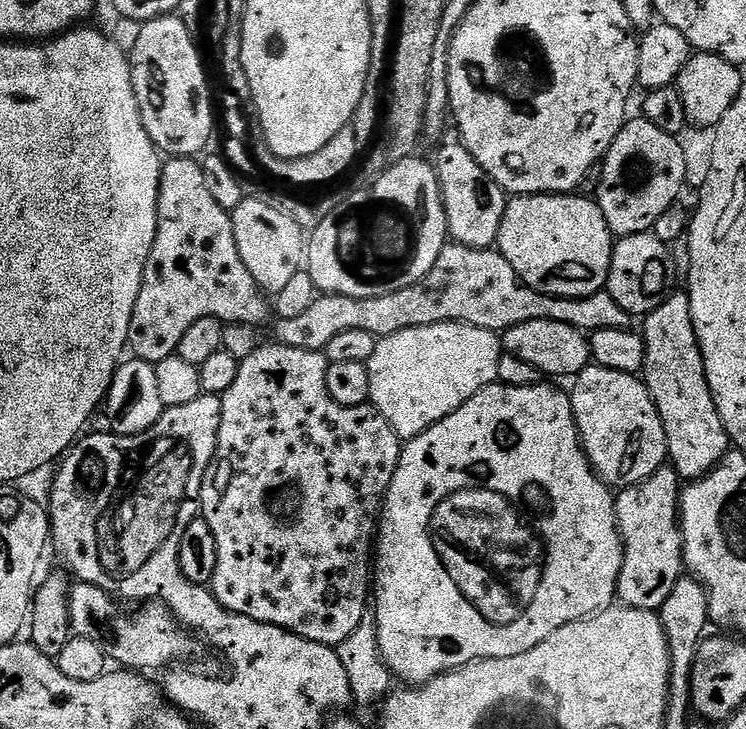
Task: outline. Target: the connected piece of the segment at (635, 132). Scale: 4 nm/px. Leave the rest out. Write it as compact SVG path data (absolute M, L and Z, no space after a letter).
M643 118L629 119L621 128L620 133L609 146L607 154L601 163L602 178L594 199L599 204L602 214L606 218L608 228L613 237L633 236L639 232L652 232L658 218L666 214L677 203L680 191L688 180L688 160L684 157L684 148L675 136L666 134L666 130L658 130L654 122Z

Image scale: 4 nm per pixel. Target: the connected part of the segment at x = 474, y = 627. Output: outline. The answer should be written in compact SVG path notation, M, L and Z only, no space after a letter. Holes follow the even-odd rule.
M497 382L486 386L481 392L474 394L474 398L458 406L458 410L454 410L449 416L442 418L434 426L430 426L425 432L418 434L401 447L400 465L394 470L394 478L390 482L388 493L384 495L382 511L378 517L378 535L374 541L374 612L376 608L377 624L374 639L379 645L380 657L385 667L397 681L404 680L400 682L405 685L419 686L434 679L435 676L441 676L443 672L453 672L456 668L464 668L476 660L514 658L518 654L526 654L534 650L534 646L546 642L546 638L550 638L550 634L554 634L562 626L595 616L597 612L604 611L617 599L616 587L624 565L624 541L621 540L620 529L616 526L616 496L613 489L596 475L580 446L580 432L576 428L571 395L567 391L559 392L547 383L541 382L534 386L510 386ZM471 488L485 488L494 494L502 494L510 501L518 502L519 507L534 521L534 527L540 539L544 541L544 588L540 588L540 596L536 596L536 608L532 608L532 612L528 612L528 616L524 616L520 624L512 624L512 628L488 628L488 624L484 624L484 620L480 620L480 616L476 616L476 612L472 612L472 608L464 604L462 594L458 594L454 581L450 579L450 574L446 574L442 562L436 556L436 547L432 544L428 527L434 510L438 510L438 506L446 498L450 498L450 494Z

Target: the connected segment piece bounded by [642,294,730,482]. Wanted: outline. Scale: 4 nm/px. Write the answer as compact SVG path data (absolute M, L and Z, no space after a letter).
M669 295L652 312L643 317L644 367L642 379L658 406L662 426L666 430L668 460L681 481L700 480L707 472L728 455L730 441L722 418L718 418L718 406L710 394L706 382L706 370L702 362L702 350L694 334L694 322L690 318L690 302L687 295Z

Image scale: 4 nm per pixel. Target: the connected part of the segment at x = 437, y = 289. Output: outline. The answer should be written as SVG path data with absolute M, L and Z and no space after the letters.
M455 242L444 245L442 254L438 254L438 262L424 276L420 283L406 286L394 294L386 294L382 298L350 298L349 296L317 295L314 306L310 306L295 318L277 319L275 339L286 346L294 346L298 350L307 352L323 352L324 348L334 338L334 334L342 334L342 330L366 330L378 338L398 334L398 330L406 330L414 326L427 324L469 324L485 328L497 334L503 334L507 328L518 326L522 322L535 320L553 320L566 322L570 326L580 329L585 334L598 330L614 330L615 328L631 329L633 317L629 316L614 298L610 298L607 290L596 292L593 296L583 296L577 300L565 300L563 296L547 296L536 292L530 286L523 284L510 262L500 251L492 248L471 248Z

